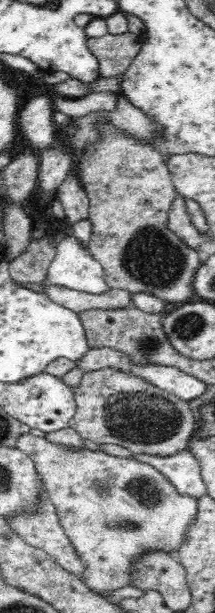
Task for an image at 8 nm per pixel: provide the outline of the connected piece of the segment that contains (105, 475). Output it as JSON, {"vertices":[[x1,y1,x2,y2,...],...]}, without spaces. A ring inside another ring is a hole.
{"vertices":[[30,433,23,434,17,440,16,447,35,462,42,491,53,504,59,524,73,544,77,557,85,564,81,580,91,591,103,597,132,585,136,572,134,567,145,554,156,551,176,553,181,544,188,540,188,531,197,521,199,497,179,493,161,471,134,457,117,457,84,446,66,447]]}

